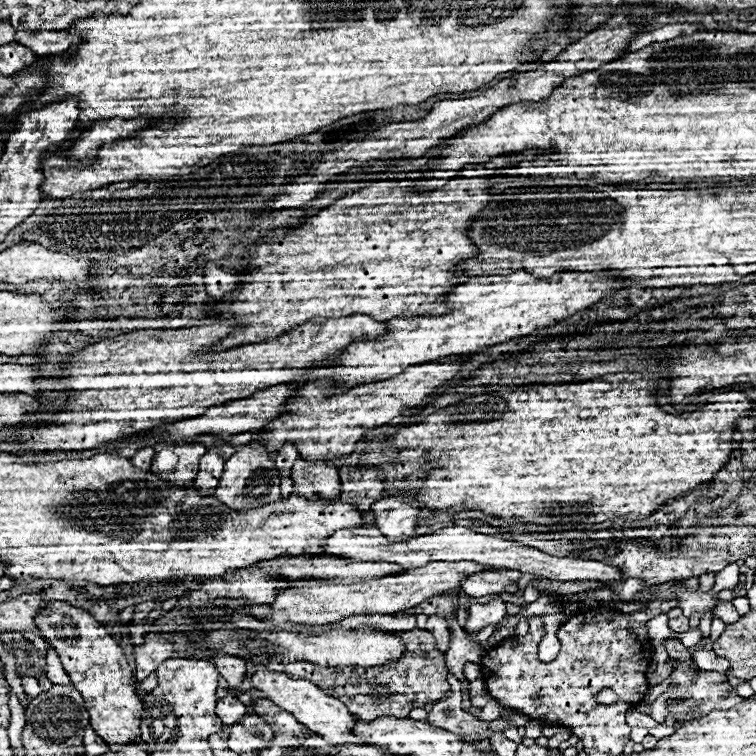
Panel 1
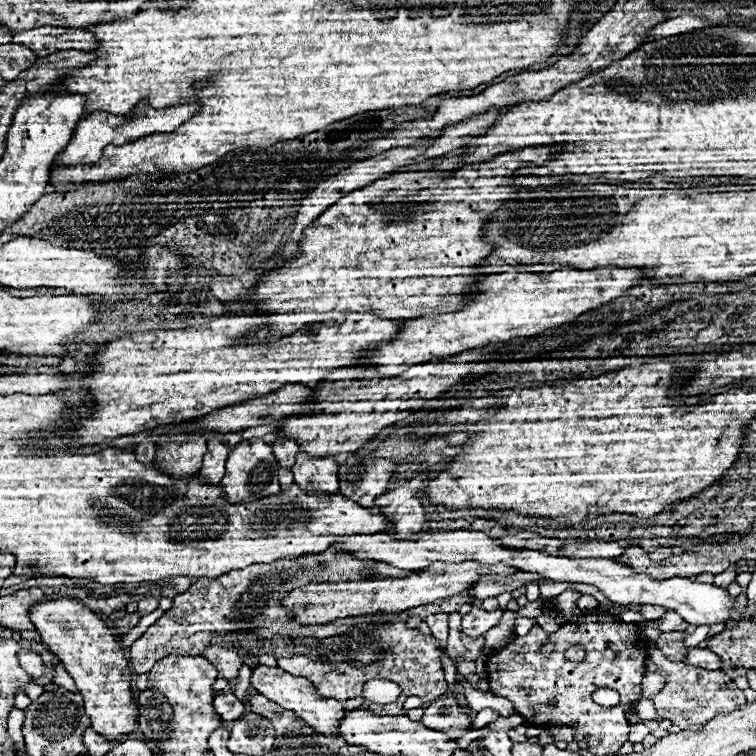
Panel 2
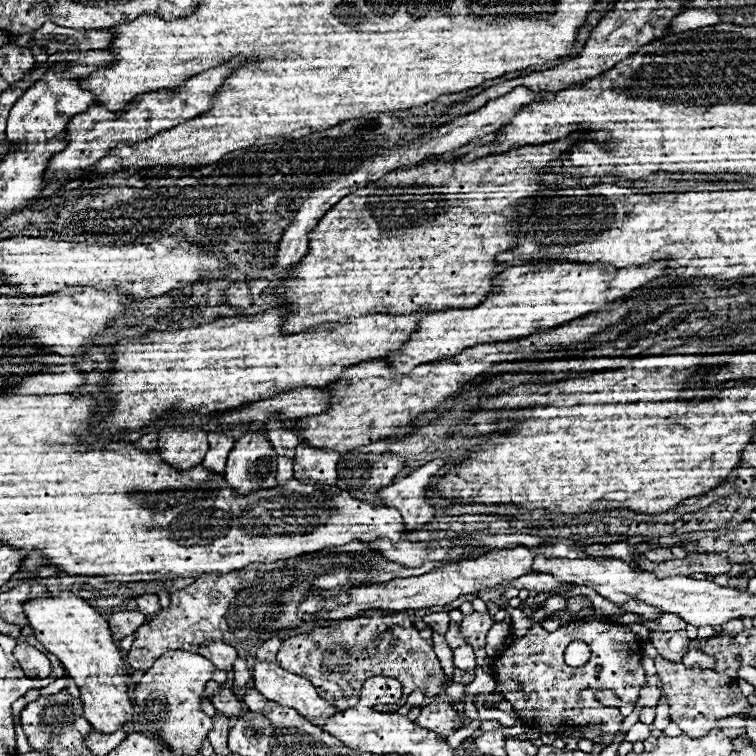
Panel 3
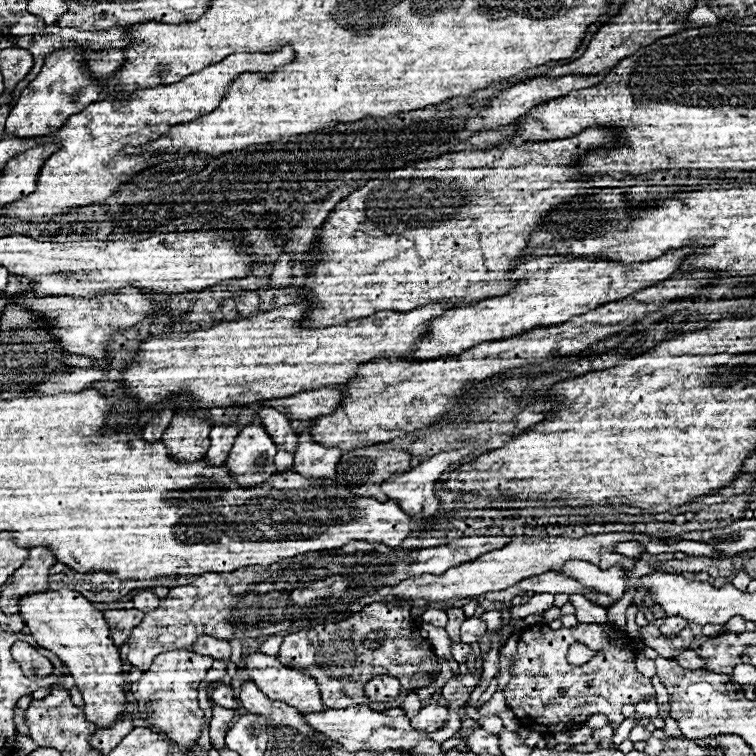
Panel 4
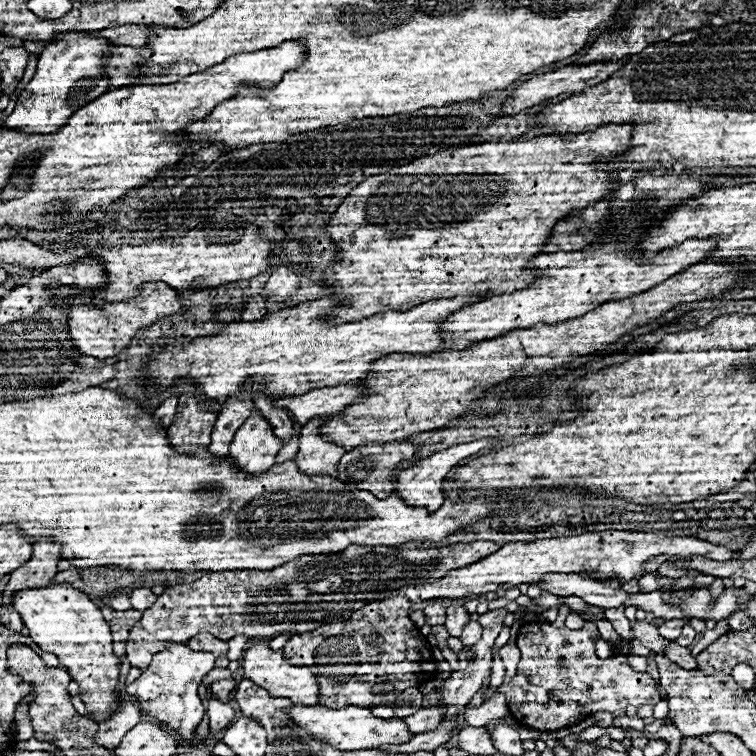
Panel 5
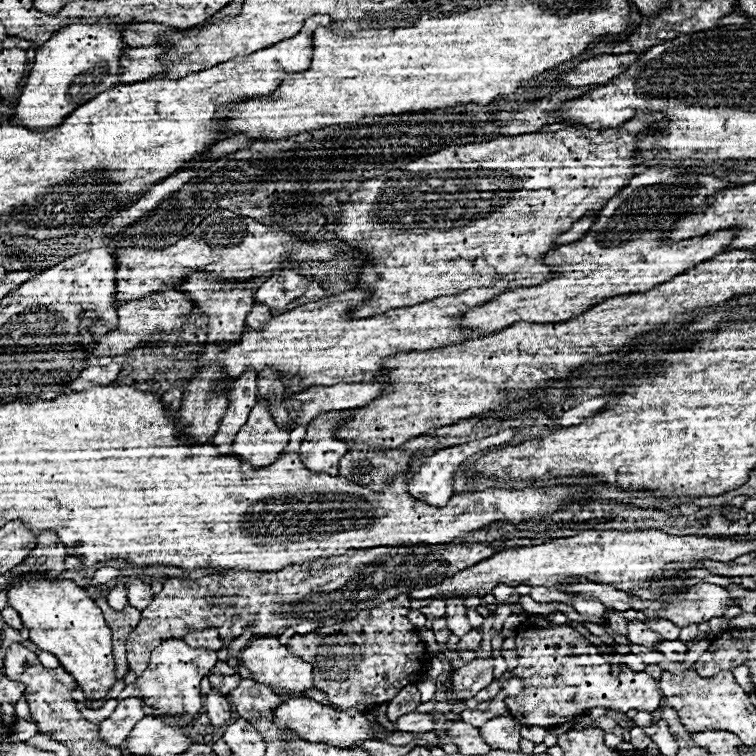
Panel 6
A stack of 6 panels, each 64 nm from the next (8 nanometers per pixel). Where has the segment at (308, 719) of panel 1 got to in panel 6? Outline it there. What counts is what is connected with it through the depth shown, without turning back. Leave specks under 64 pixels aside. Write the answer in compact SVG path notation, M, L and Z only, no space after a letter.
M258 636L252 640L250 646L246 646L240 654L240 660L244 666L252 672L252 678L266 686L284 688L290 692L304 692L312 688L312 664L304 662L300 656L294 656L288 646L282 646L278 642L278 636Z

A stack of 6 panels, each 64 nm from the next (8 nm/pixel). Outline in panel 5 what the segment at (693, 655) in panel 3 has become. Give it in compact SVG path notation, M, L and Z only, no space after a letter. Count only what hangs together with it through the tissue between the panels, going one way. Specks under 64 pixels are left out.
M670 642L666 646L664 654L668 656L670 662L676 662L684 670L694 670L696 668L696 660L690 656L690 648L686 648L686 646L680 646L676 642Z

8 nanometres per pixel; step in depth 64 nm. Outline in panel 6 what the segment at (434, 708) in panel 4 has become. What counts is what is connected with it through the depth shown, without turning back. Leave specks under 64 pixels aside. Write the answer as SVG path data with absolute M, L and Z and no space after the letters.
M410 712L404 714L396 720L396 726L400 732L410 732L410 734L424 734L434 730L434 714L420 714L420 712Z

